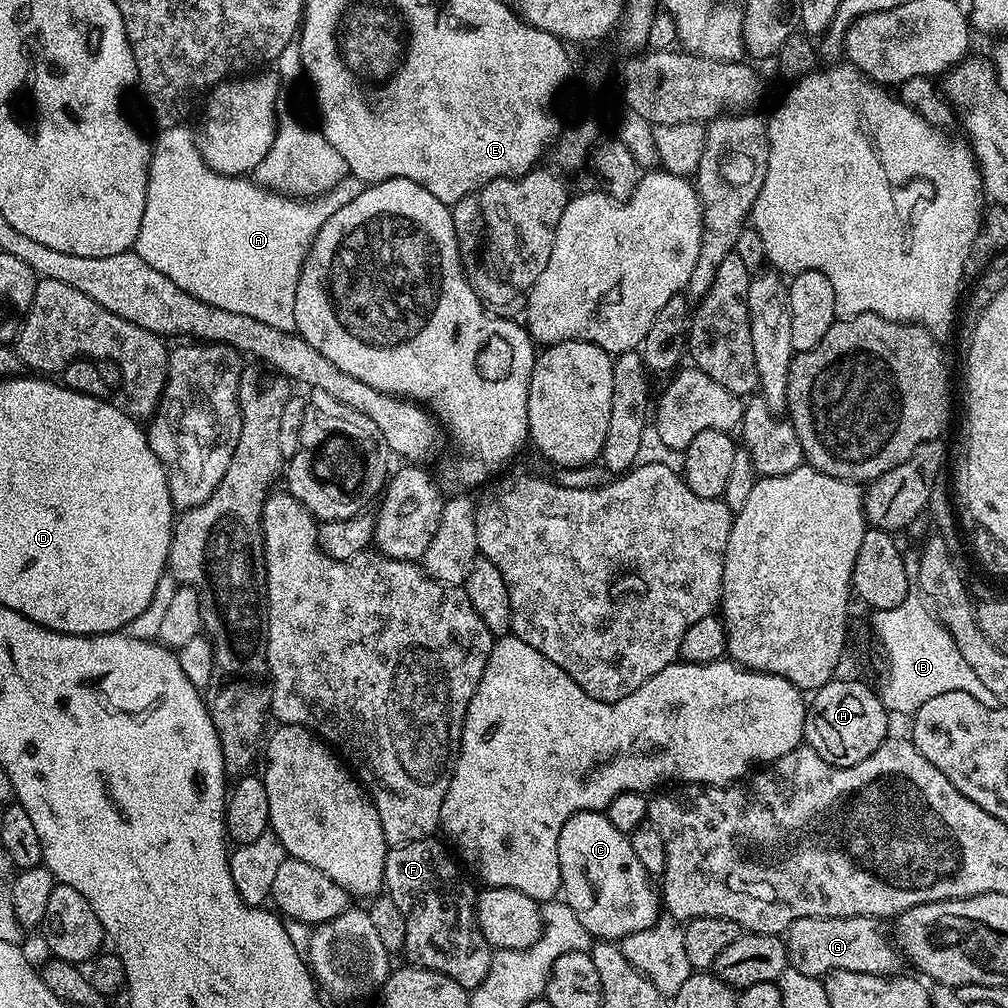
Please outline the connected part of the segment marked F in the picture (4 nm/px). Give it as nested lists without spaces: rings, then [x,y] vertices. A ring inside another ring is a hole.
[[[429,838],[389,848],[384,867],[384,888],[386,895],[394,900],[405,916],[403,955],[408,955],[415,967],[446,974],[463,988],[471,990],[486,978],[494,949],[484,936],[478,935],[477,893],[472,892],[471,886],[464,881],[461,865],[454,859],[453,853],[447,847],[444,849],[438,841]]]

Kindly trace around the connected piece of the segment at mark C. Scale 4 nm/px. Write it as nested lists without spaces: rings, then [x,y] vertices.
[[[597,810],[594,812],[579,812],[574,814],[566,822],[566,826],[562,826],[562,834],[558,834],[558,862],[560,863],[560,892],[562,900],[568,904],[570,910],[577,915],[579,922],[586,928],[597,941],[600,942],[619,942],[625,936],[634,934],[638,930],[646,930],[649,926],[660,917],[662,914],[662,900],[658,895],[658,888],[654,885],[653,877],[649,876],[646,866],[642,866],[642,862],[638,862],[638,854],[634,854],[634,846],[631,839],[622,830],[617,830],[610,818],[603,811]]]

